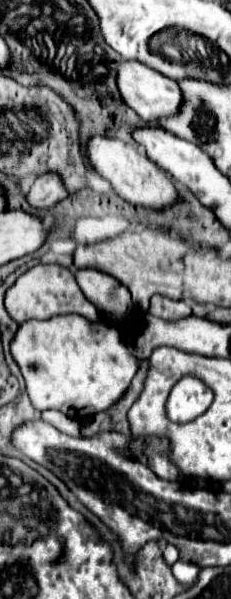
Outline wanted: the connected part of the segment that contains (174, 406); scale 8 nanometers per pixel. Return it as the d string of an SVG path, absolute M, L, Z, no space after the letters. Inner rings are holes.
M182 377L166 401L166 417L174 423L190 423L210 407L213 391L196 377Z

